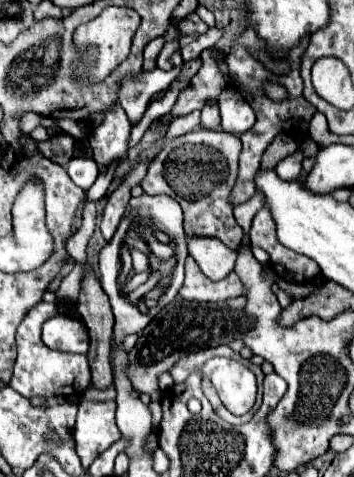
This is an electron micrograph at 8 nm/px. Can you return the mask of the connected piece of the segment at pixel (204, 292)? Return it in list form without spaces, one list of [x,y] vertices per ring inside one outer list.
[[[189,256],[185,262],[185,282],[179,290],[179,296],[185,300],[197,300],[197,302],[225,302],[229,298],[245,296],[245,286],[239,280],[235,272],[231,272],[225,280],[213,282],[209,280],[197,262]]]

